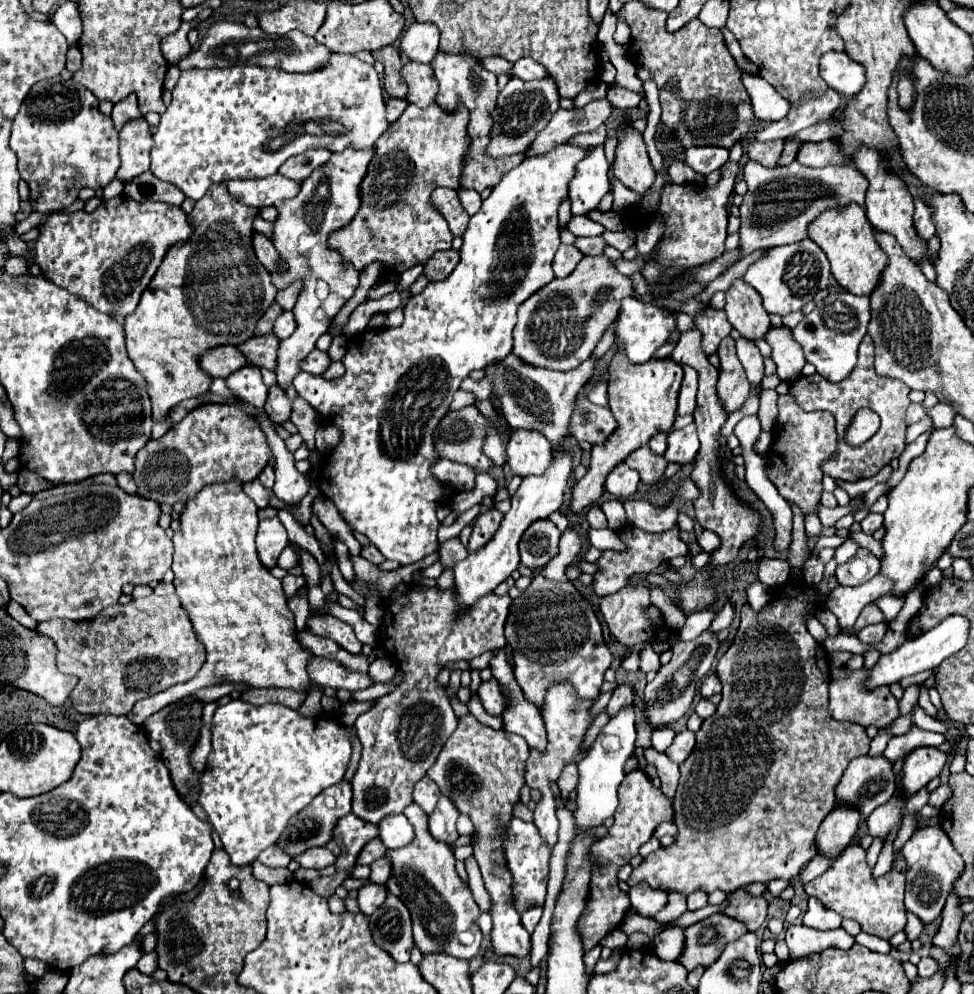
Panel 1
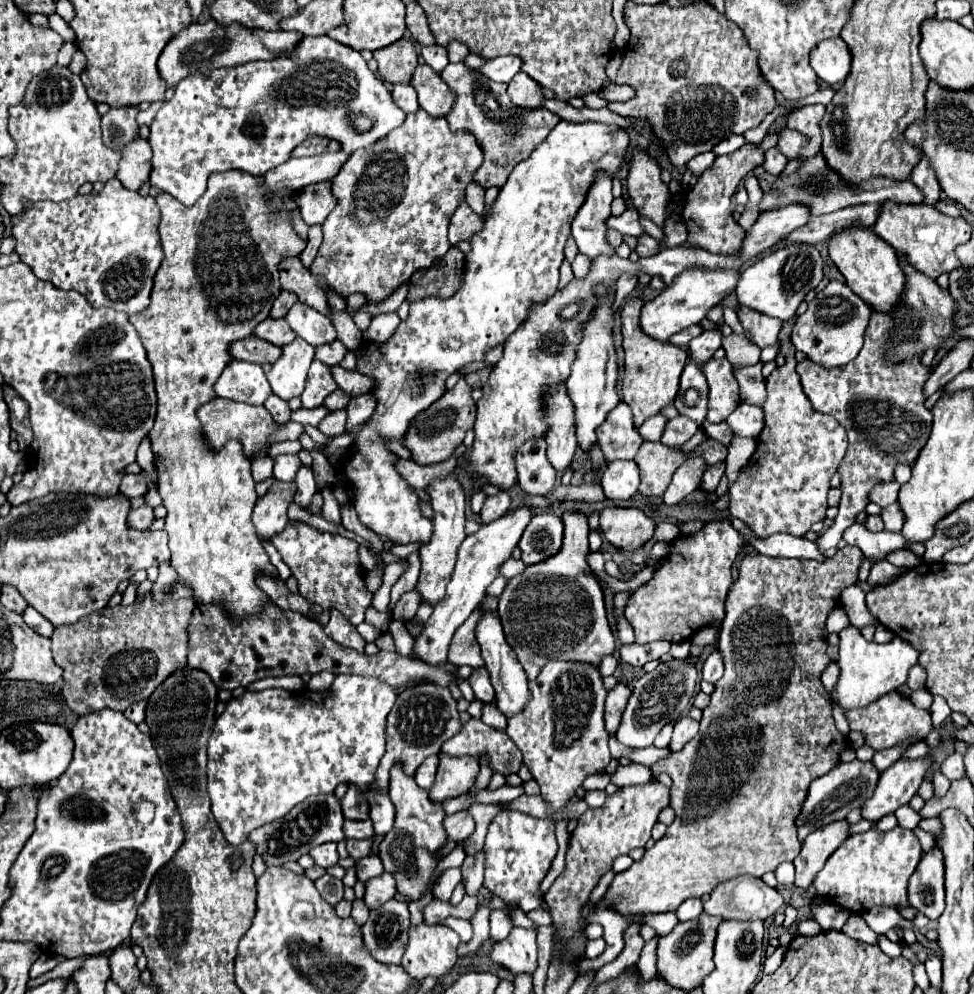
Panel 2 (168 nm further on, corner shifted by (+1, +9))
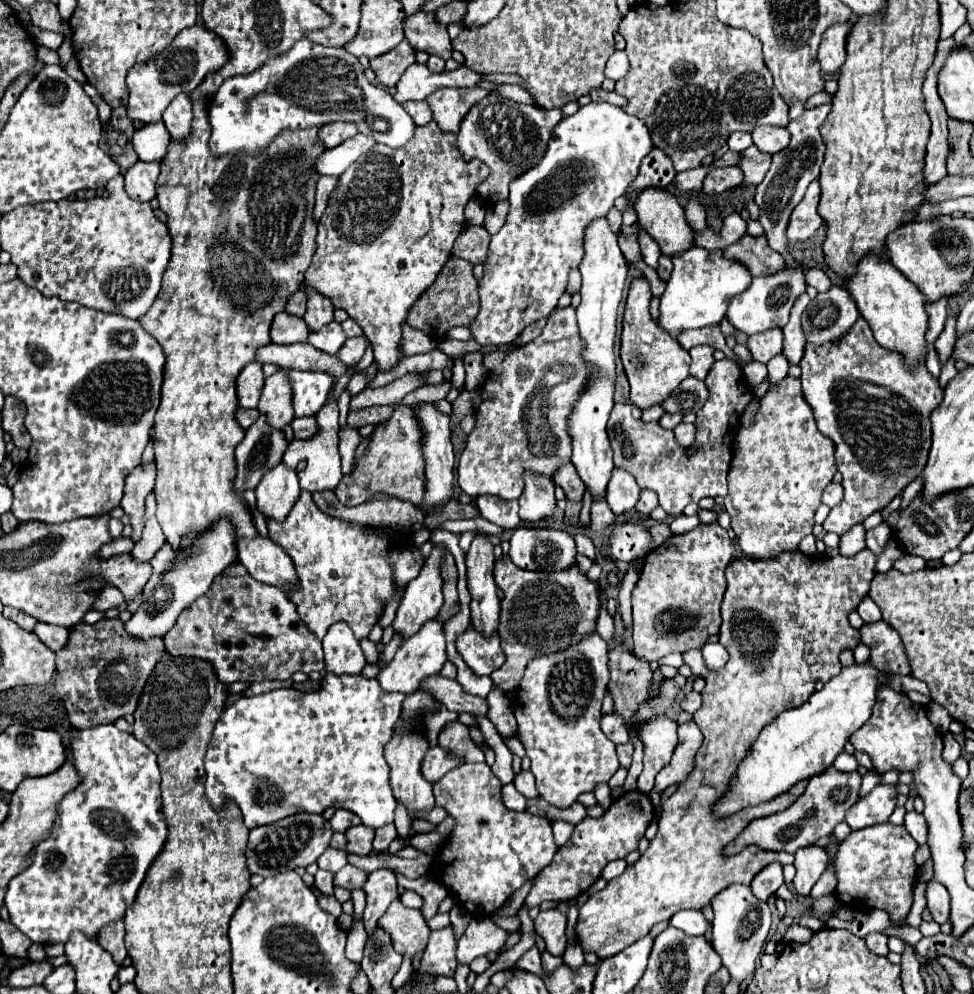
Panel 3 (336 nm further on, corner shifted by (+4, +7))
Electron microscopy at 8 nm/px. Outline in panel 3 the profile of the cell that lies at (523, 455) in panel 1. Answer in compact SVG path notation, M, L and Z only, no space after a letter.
M531 469L525 471L525 489L519 497L519 517L525 523L535 523L539 519L549 519L555 511L555 495L553 495L553 481L541 473L533 473Z

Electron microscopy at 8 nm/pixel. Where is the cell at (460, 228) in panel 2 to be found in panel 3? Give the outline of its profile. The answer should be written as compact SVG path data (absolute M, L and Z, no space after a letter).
M467 225L453 247L453 255L461 257L469 263L483 263L485 255L487 255L487 247L489 247L489 239L491 235L487 233L485 227L481 225Z

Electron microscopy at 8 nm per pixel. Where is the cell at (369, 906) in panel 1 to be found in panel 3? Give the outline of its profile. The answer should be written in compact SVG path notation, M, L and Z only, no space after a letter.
M377 869L369 873L367 883L363 885L363 891L367 895L367 907L363 913L363 923L367 933L375 931L377 921L387 911L391 901L397 899L397 877L389 869Z

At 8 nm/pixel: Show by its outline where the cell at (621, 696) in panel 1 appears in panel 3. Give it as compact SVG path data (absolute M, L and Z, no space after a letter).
M615 711L603 717L603 721L601 721L601 729L603 729L603 733L605 733L613 743L627 743L627 741L629 741L627 725L625 725L623 717L617 715Z

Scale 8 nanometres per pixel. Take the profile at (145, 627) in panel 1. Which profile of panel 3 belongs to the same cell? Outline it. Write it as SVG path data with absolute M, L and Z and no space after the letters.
M119 617L101 619L93 625L79 623L69 629L65 647L57 651L55 689L65 703L71 725L85 729L135 713L139 695L163 655L167 655L163 637L133 637L125 631L125 623Z

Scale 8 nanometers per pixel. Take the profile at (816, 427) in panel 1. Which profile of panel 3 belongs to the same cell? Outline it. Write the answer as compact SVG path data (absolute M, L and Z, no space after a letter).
M787 375L761 397L757 421L753 427L739 431L737 445L739 451L733 457L727 475L729 493L725 497L725 511L731 515L731 529L735 531L743 553L755 559L771 559L783 551L795 551L799 541L813 531L813 517L821 505L821 493L837 473L835 445L817 429L797 377Z

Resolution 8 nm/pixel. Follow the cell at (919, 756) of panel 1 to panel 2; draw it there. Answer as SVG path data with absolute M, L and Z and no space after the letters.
M928 757L916 761L896 761L890 769L880 775L874 795L862 805L862 819L878 823L884 815L894 813L898 807L906 805L924 779L926 769L932 765Z

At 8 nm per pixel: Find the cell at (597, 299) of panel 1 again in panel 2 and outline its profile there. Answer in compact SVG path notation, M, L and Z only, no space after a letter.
M790 203L790 207L780 207L778 211L766 211L766 215L760 213L754 227L748 229L748 235L744 239L742 253L736 257L724 257L714 255L704 249L684 249L684 247L672 247L664 249L660 255L640 259L638 263L632 263L630 259L614 257L598 257L590 273L584 279L574 279L566 289L556 291L542 307L534 307L530 311L530 319L514 331L506 339L504 345L504 357L494 365L486 385L482 387L482 397L476 403L476 421L474 421L474 445L468 457L470 473L476 479L482 479L500 491L512 489L516 481L516 467L514 467L514 455L522 443L536 437L546 437L546 421L544 421L544 407L542 399L554 389L558 383L566 383L570 377L570 365L576 359L576 347L582 339L582 327L586 323L586 317L590 315L594 307L594 295L592 287L596 283L614 285L616 279L622 273L648 273L648 275L660 275L666 285L674 281L676 275L680 275L684 269L692 265L704 265L708 269L740 269L744 263L760 255L762 251L778 245L784 241L788 233L792 233L798 227L804 227L810 221L810 207L806 203Z

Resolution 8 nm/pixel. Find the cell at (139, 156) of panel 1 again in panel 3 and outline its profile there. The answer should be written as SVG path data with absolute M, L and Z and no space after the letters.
M137 161L125 171L125 191L135 201L151 201L155 197L155 181L159 175L159 161Z

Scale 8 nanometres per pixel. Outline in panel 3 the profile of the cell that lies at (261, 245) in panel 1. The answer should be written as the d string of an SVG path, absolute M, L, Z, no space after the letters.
M305 283L301 285L301 289L307 293L307 311L305 311L305 323L309 325L309 329L321 329L323 325L333 321L333 305L331 299L321 295L319 291L307 287Z

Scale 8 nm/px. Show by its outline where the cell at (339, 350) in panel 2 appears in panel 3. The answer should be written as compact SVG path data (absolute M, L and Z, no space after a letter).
M353 337L353 339L347 339L345 345L337 351L337 359L343 361L343 365L357 365L359 359L363 357L365 353L365 347L369 345L369 341L363 337Z

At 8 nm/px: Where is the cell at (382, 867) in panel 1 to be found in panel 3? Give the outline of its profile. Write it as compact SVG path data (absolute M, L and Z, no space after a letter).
M347 865L339 873L335 873L335 885L353 891L353 889L361 889L365 885L367 877L369 875L365 871L361 871L361 869L353 867L353 865Z

